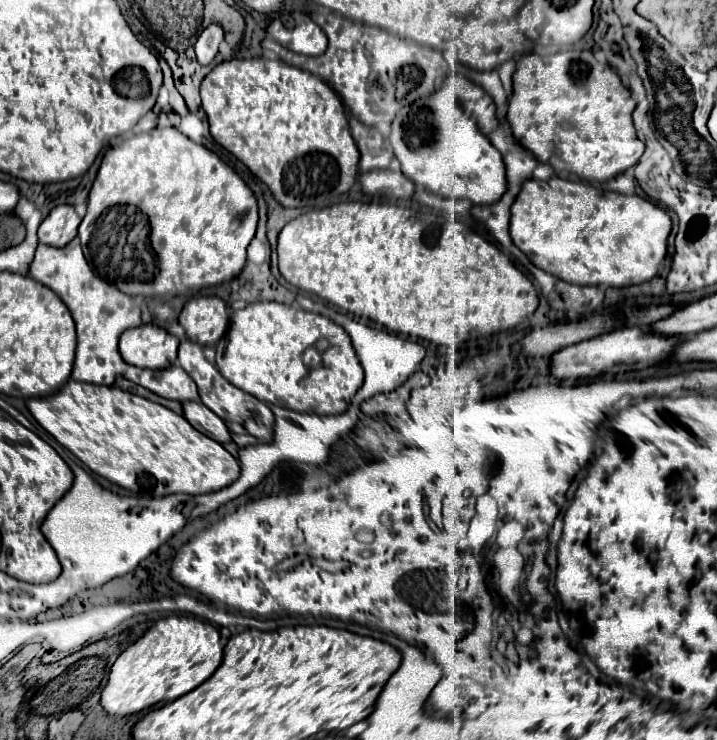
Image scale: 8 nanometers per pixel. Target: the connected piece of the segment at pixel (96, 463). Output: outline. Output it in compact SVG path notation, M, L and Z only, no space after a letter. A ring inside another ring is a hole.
M68 380L58 392L46 398L30 398L26 402L38 424L50 432L64 448L78 456L92 472L134 492L136 496L170 496L170 494L210 494L232 484L240 476L236 458L218 442L200 434L184 416L172 410L124 392L116 386L96 386Z

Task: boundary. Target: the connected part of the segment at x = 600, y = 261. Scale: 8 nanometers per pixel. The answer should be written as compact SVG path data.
M558 176L550 180L526 180L511 206L509 233L514 244L528 256L534 266L570 284L608 284L622 288L654 278L666 256L666 240L672 228L670 216L644 196L578 184L580 182L562 180Z

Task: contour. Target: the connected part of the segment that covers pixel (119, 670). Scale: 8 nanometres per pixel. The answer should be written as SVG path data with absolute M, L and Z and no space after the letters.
M168 616L158 620L140 640L118 656L100 702L112 716L130 716L194 690L214 674L220 662L222 644L216 626L194 616Z

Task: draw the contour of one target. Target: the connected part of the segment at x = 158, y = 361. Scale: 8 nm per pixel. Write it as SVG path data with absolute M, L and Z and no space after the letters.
M142 324L120 336L120 356L138 368L168 368L176 362L176 352L178 340L156 324Z

